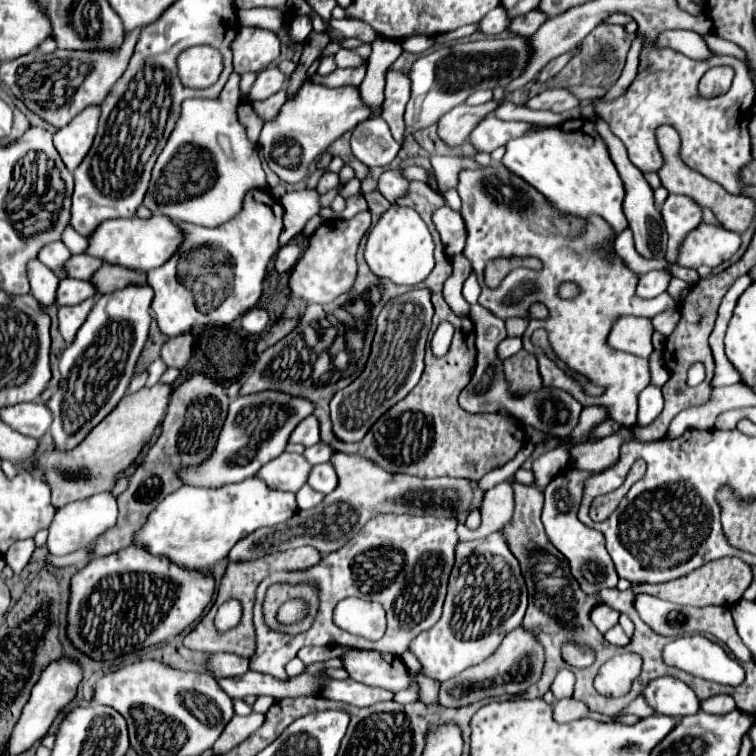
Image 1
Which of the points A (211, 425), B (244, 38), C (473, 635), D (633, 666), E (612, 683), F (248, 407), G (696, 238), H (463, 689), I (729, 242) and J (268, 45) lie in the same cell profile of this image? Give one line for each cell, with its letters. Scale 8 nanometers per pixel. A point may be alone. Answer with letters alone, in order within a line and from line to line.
A
B J
C
D E
F
G I
H

